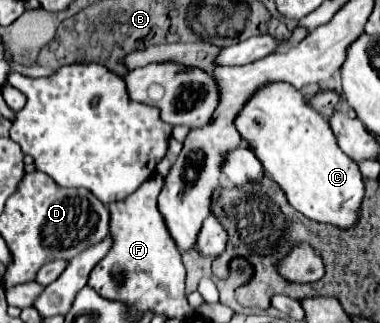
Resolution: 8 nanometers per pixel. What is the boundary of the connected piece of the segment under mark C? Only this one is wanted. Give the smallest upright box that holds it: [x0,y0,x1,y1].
[236,82,364,230]

